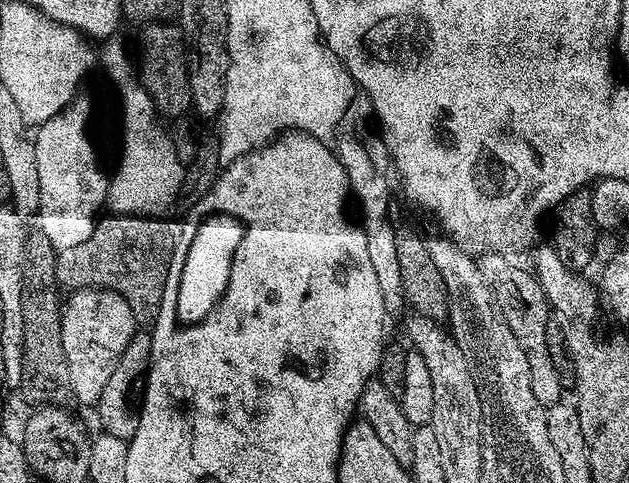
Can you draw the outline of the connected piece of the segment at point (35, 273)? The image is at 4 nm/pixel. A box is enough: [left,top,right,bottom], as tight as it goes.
[18,230,69,406]

